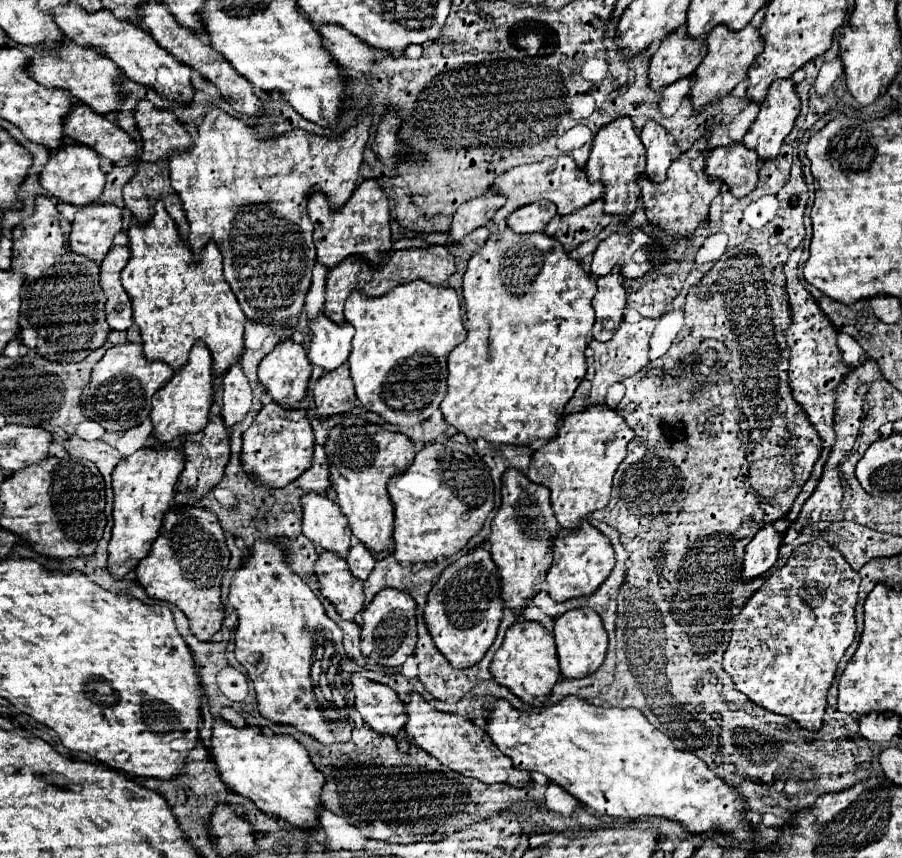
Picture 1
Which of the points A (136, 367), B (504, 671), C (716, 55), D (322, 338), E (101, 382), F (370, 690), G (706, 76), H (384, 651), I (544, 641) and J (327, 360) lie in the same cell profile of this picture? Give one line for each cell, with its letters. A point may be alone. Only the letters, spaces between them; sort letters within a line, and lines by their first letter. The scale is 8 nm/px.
A E
B I
C G
D J
F
H

